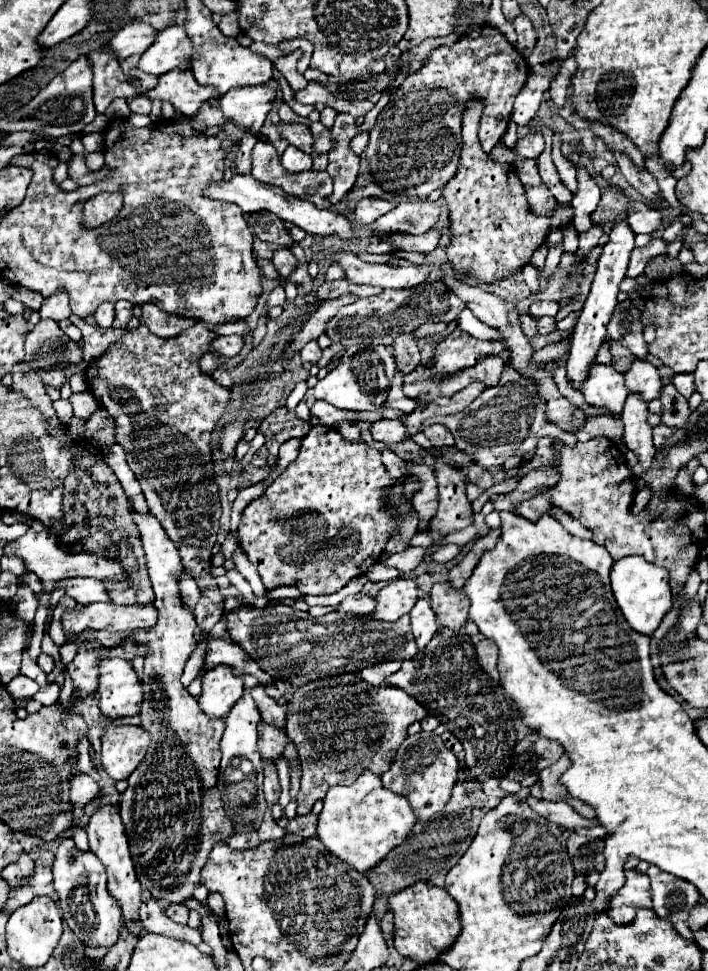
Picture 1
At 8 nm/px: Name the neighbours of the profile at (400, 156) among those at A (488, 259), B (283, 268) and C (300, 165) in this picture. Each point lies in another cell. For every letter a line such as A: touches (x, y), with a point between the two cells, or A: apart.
A: touches (461, 136)
B: apart
C: apart

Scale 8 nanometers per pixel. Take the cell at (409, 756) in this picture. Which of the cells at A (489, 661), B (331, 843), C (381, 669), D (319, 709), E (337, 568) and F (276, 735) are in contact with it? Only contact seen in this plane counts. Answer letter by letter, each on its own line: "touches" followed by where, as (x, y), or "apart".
A: apart
B: touches (402, 794)
C: apart
D: touches (393, 754)
E: apart
F: apart

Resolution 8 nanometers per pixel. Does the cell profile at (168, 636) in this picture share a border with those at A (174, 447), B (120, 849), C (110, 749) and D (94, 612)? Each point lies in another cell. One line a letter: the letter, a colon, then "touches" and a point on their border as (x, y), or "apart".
A: touches (168, 536)
B: touches (129, 848)
C: touches (146, 751)
D: touches (147, 626)

